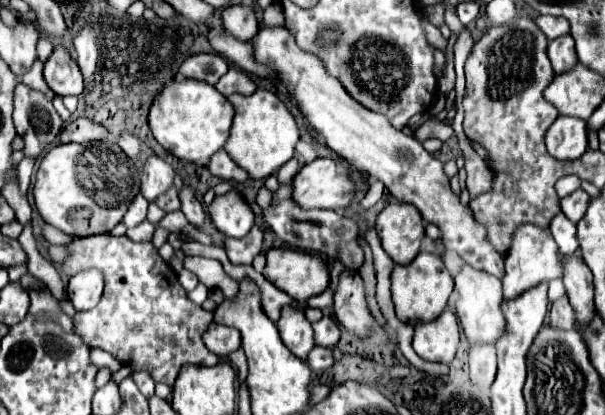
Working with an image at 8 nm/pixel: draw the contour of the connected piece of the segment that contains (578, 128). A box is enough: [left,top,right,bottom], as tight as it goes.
[545,116,587,160]

